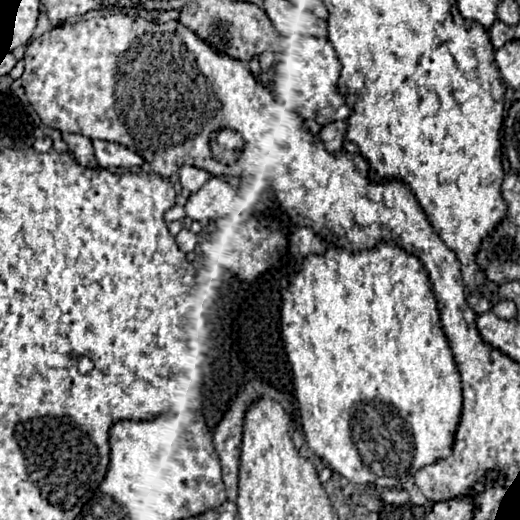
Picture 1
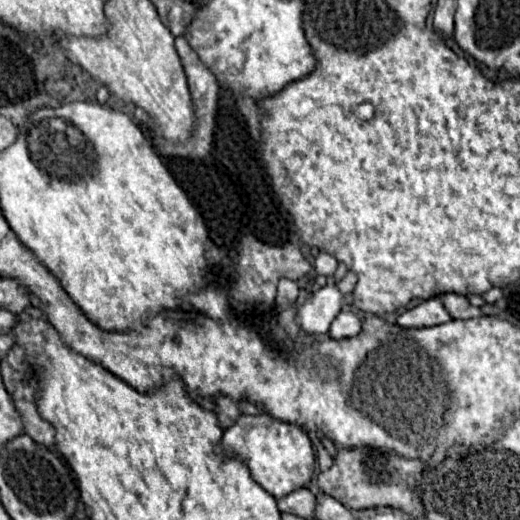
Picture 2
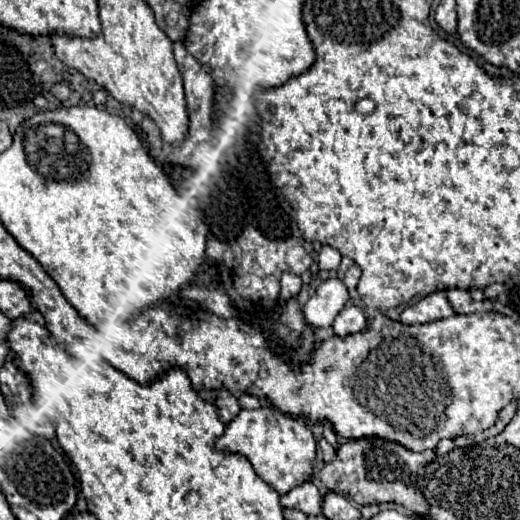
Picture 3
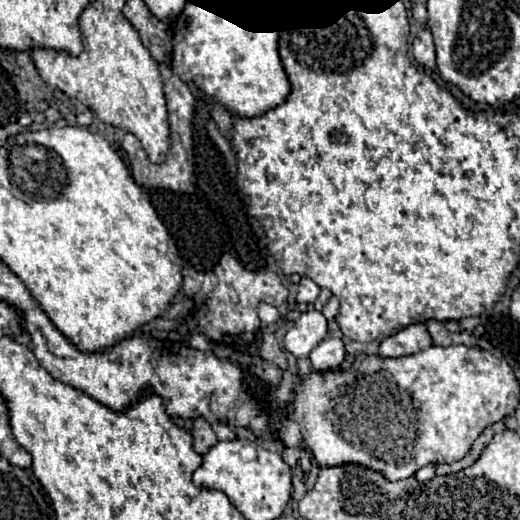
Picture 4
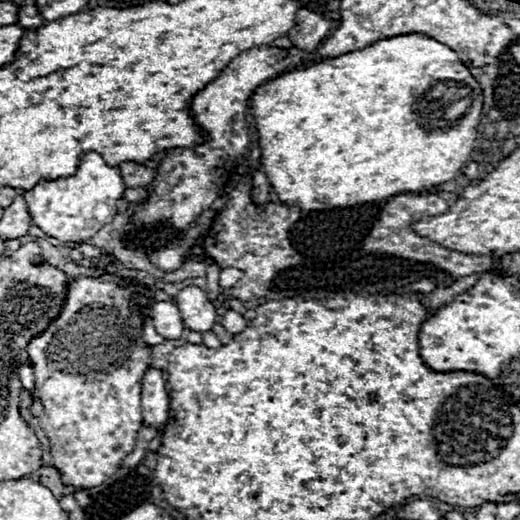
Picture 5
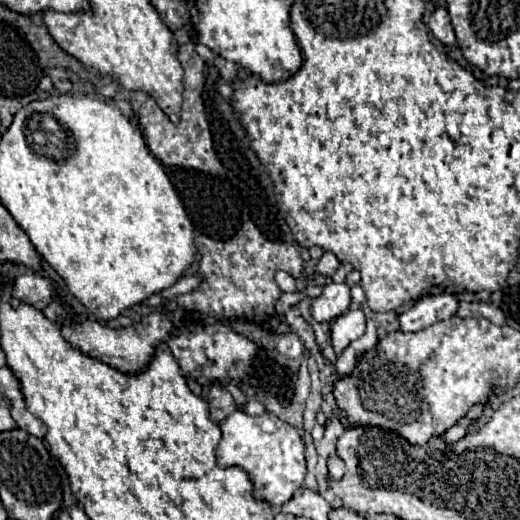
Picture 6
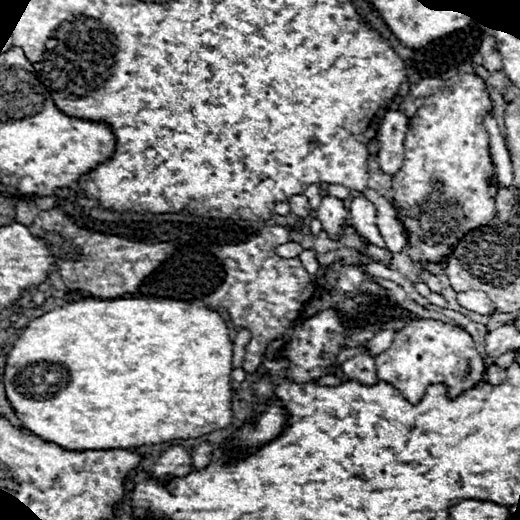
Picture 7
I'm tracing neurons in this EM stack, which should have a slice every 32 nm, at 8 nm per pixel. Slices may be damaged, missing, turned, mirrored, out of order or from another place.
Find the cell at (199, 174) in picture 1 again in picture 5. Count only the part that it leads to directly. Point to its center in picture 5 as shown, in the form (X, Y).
(166, 320)

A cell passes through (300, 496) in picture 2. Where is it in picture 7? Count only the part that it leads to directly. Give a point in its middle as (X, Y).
(497, 341)

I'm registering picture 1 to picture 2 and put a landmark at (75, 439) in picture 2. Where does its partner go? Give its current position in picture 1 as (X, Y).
(486, 171)

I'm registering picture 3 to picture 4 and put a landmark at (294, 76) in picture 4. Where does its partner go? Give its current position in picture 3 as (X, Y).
(316, 44)

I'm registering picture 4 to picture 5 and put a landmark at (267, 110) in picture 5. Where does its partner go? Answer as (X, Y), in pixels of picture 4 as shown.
(97, 331)

